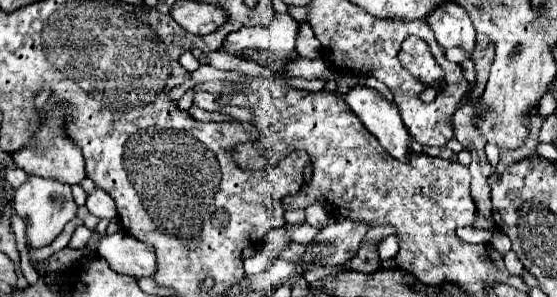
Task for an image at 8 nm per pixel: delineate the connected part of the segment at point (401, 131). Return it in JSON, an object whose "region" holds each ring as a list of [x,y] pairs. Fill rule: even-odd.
{"region":[[[365,85],[353,87],[345,95],[347,105],[359,115],[363,125],[379,139],[379,143],[401,163],[411,157],[409,133],[401,121],[399,109],[393,101],[387,101],[379,91]]]}

